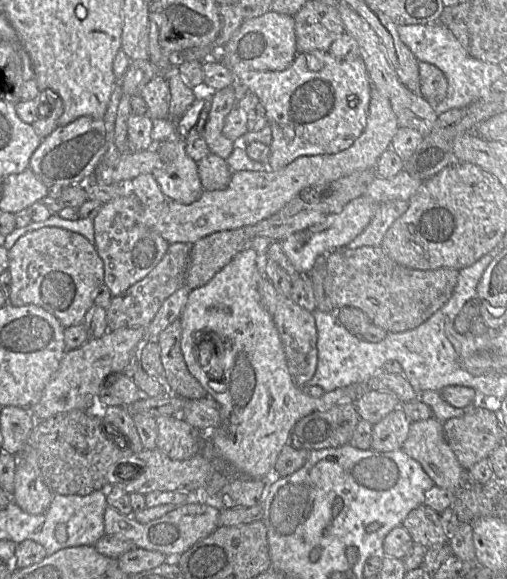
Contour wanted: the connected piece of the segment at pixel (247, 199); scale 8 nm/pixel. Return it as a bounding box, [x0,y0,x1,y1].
[141,87,398,245]

